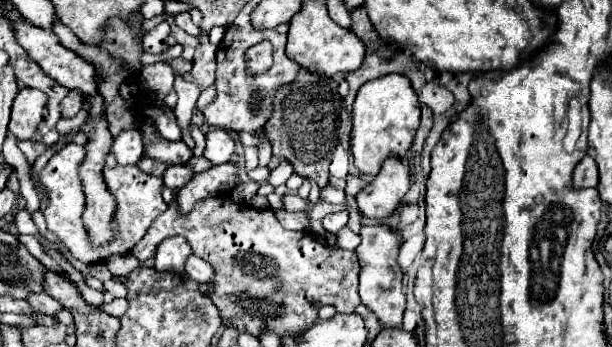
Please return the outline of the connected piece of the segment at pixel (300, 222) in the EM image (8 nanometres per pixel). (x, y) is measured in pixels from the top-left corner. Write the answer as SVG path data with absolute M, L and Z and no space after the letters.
M275 210L277 220L281 222L283 228L287 230L301 230L301 232L309 232L309 218L305 216L305 212L289 212L289 210Z

